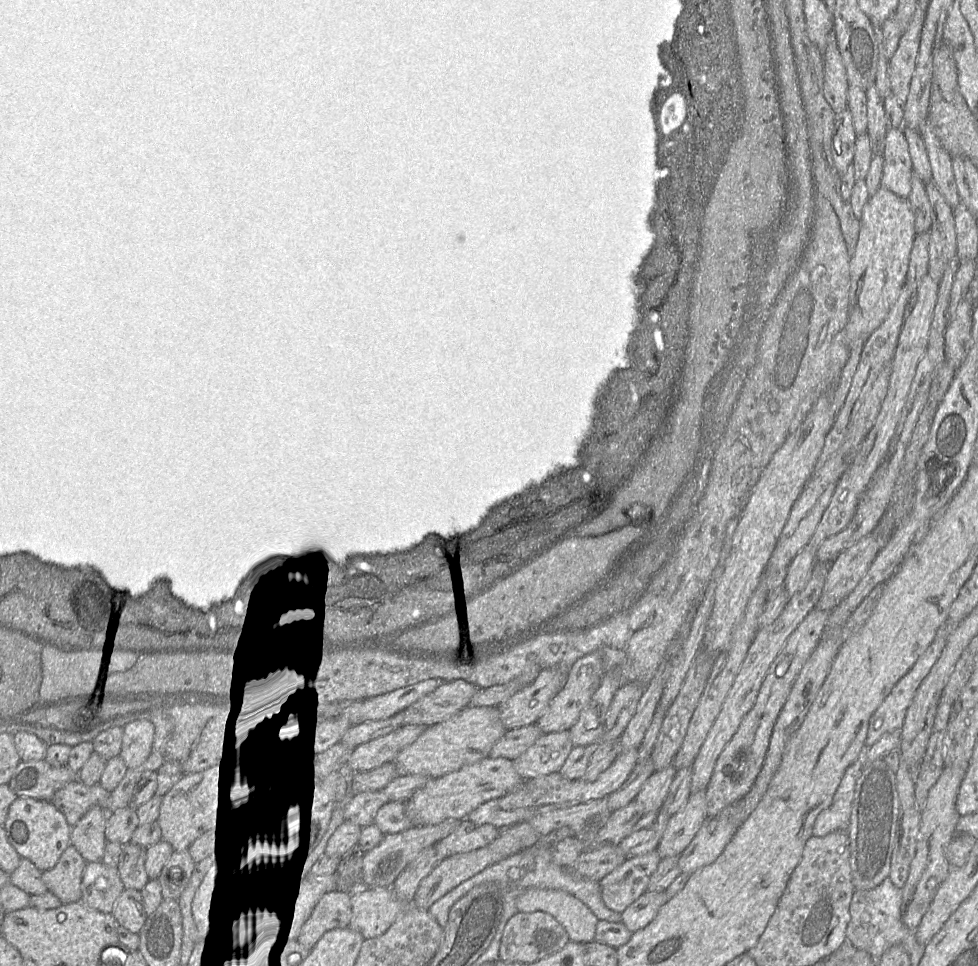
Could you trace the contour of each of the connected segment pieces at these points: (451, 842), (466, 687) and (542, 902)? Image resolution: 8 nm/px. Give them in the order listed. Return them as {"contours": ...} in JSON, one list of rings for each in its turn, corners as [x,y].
{"contours":[[[[462,819],[461,825],[452,834],[436,843],[436,851],[440,854],[440,857],[450,857],[454,854],[464,853],[479,848],[486,848],[491,842],[493,842],[499,835],[501,830],[509,830],[507,828],[497,828],[491,824],[477,825],[471,822],[469,819]]],[[[443,682],[434,692],[404,710],[404,725],[431,727],[447,721],[469,706],[479,688],[469,682]]],[[[530,888],[516,902],[521,913],[544,912],[553,916],[566,930],[569,941],[587,943],[595,939],[599,919],[578,898],[556,889]]]]}

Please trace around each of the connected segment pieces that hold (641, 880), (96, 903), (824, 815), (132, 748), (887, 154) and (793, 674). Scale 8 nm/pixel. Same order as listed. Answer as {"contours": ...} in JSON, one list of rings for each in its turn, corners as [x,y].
{"contours":[[[[655,849],[626,859],[621,866],[604,876],[599,885],[605,906],[615,912],[623,912],[646,892],[650,877],[661,860]]],[[[103,861],[86,863],[81,882],[81,901],[87,906],[109,912],[123,890],[116,867]]],[[[860,756],[845,770],[831,804],[816,817],[812,836],[849,831],[855,787],[864,764],[863,756]]],[[[147,719],[132,721],[123,727],[120,757],[127,768],[140,766],[154,749],[155,727]]],[[[903,127],[887,130],[883,156],[881,187],[899,197],[908,198],[913,166]]],[[[813,608],[796,627],[771,663],[751,710],[744,716],[737,732],[724,747],[706,789],[706,817],[715,816],[728,805],[747,795],[764,764],[770,737],[791,688],[805,662],[816,648],[831,612]]]]}

